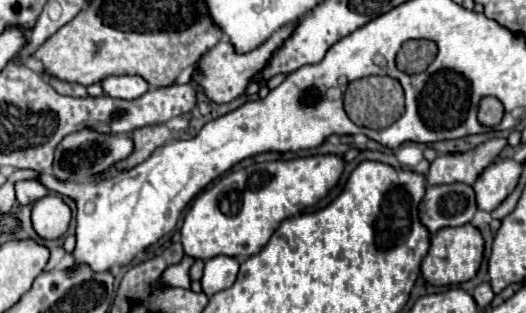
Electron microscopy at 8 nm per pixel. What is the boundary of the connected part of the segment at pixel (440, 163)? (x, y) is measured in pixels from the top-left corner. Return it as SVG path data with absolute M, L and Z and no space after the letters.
M492 138L468 152L462 152L458 156L438 156L428 170L428 184L452 184L452 182L462 182L472 186L480 172L488 168L502 148L506 146L504 138Z

